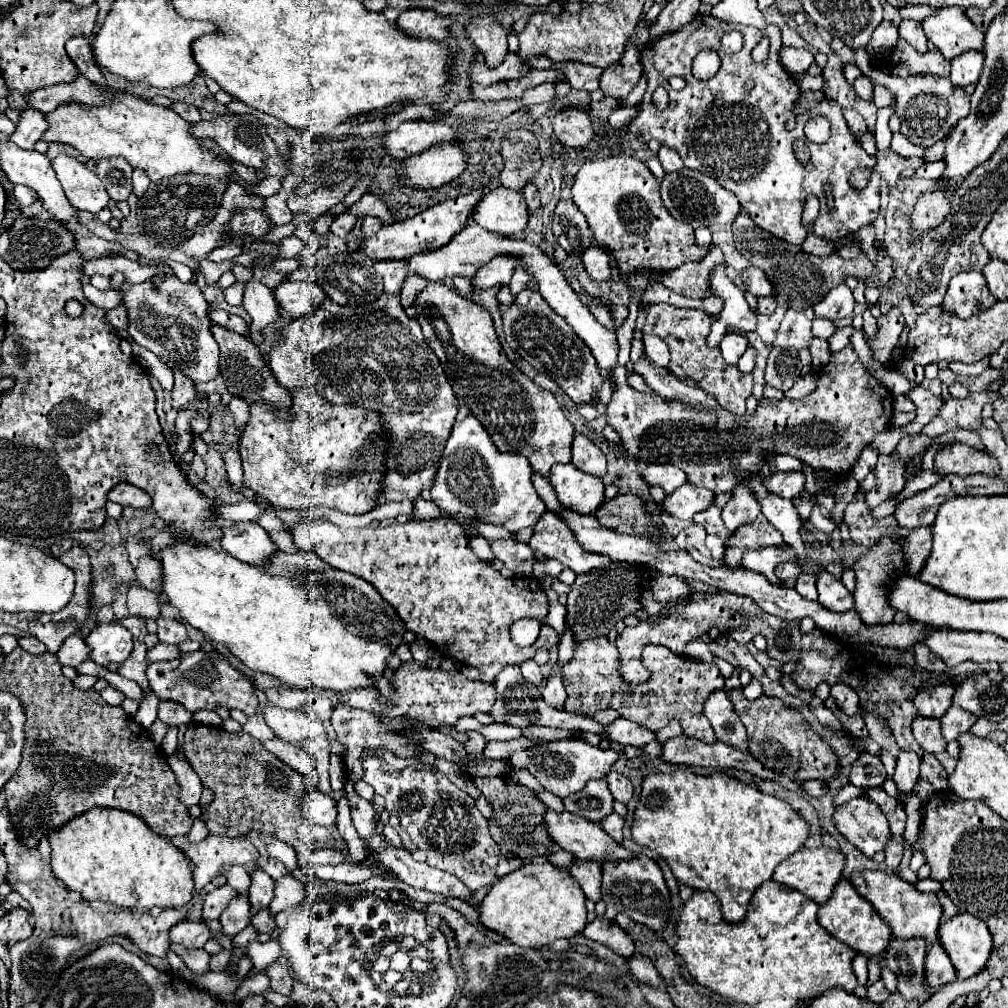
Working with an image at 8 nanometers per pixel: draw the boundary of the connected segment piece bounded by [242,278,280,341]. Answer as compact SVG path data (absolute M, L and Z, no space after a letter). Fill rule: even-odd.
M254 278L244 288L242 306L248 310L252 320L249 327L252 341L259 341L262 338L263 324L270 324L280 318L280 306L278 306L272 290Z

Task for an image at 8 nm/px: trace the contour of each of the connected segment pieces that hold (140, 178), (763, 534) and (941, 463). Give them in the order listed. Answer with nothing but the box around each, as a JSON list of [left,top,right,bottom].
[[132,170,150,198],[726,516,786,570],[934,444,1000,476]]

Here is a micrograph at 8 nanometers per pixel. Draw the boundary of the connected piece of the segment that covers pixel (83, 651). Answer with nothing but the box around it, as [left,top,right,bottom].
[58,634,88,666]

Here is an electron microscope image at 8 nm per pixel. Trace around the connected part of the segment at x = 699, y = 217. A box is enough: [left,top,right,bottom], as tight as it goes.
[660,168,742,232]

